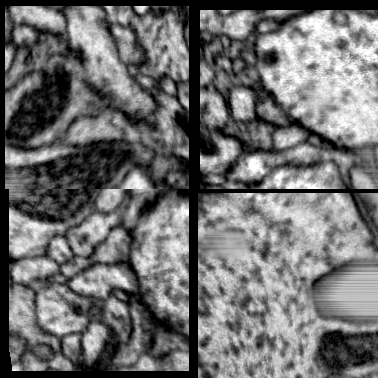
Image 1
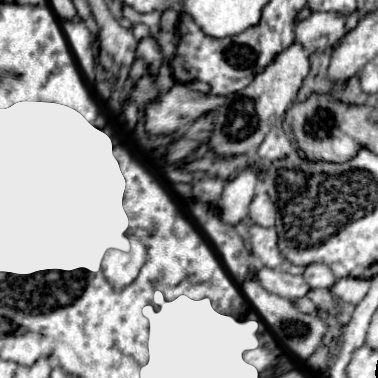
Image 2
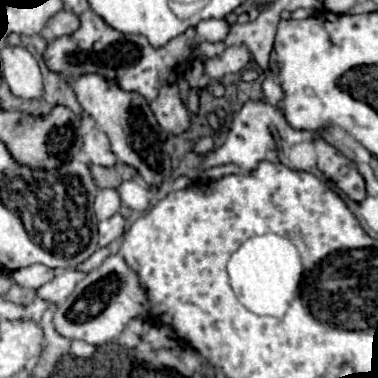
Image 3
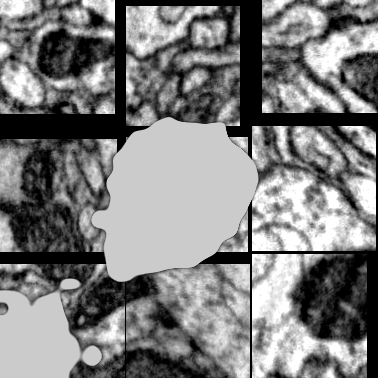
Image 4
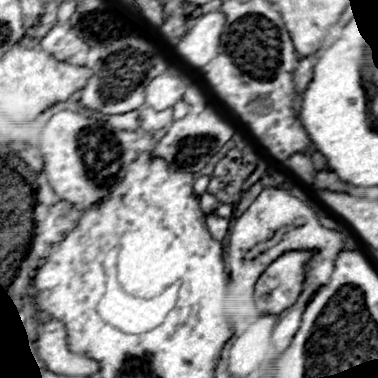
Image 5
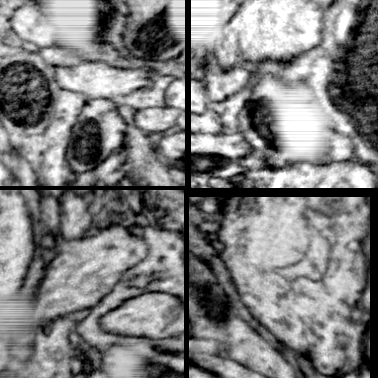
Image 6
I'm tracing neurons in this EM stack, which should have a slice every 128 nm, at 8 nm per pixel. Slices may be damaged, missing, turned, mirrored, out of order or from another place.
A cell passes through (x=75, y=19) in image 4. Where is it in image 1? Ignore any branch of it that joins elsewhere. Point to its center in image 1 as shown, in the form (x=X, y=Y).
(x=23, y=13)

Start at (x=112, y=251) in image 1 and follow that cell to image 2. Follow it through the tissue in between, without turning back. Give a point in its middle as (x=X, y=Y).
(x=292, y=287)

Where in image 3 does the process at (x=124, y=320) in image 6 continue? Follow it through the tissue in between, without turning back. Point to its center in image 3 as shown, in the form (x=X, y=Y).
(x=347, y=177)

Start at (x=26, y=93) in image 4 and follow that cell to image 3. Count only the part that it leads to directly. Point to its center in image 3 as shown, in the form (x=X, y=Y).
(x=21, y=70)

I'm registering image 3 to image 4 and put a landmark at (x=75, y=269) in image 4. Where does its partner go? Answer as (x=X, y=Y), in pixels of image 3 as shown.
(x=77, y=255)

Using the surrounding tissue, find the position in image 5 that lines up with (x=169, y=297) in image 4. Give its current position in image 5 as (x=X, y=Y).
(x=103, y=193)

